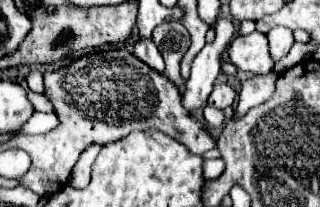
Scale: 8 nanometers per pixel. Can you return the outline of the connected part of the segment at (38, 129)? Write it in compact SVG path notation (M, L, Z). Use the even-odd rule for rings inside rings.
M36 112L30 122L26 122L26 128L22 128L20 132L22 134L44 134L44 132L50 132L52 128L56 128L60 124L58 116L56 114L42 114L42 112Z

